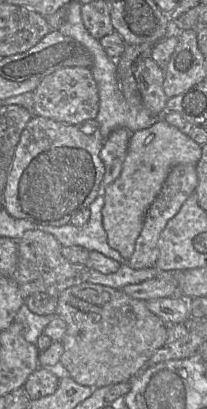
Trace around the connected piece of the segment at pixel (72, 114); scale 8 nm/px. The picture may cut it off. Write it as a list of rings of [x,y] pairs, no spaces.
[[[64,67],[41,79],[33,92],[34,116],[42,116],[66,124],[81,124],[96,119],[99,96],[96,81],[90,68]]]

